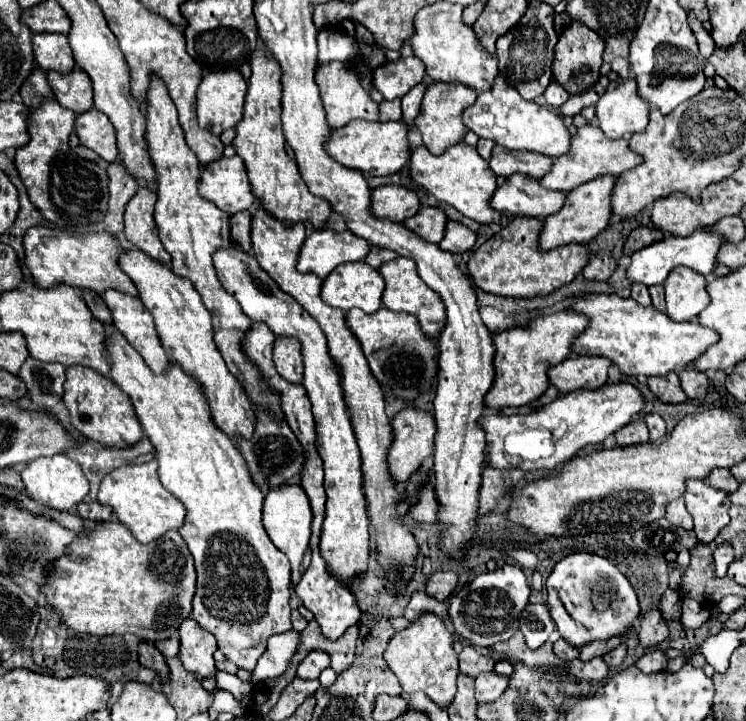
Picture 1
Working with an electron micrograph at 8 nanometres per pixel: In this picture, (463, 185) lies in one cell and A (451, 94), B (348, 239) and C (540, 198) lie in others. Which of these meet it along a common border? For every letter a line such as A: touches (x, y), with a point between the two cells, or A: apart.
A: touches (443, 152)
B: apart
C: touches (495, 208)

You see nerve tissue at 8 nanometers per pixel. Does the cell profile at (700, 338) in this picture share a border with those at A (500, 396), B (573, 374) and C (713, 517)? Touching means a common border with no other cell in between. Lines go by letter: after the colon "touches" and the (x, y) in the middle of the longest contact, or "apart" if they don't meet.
A: touches (583, 330)
B: touches (593, 355)
C: apart

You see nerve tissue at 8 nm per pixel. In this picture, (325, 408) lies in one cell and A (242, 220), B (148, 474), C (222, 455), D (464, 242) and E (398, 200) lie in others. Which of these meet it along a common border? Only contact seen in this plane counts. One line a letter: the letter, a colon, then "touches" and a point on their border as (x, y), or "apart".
A: touches (242, 249)
B: apart
C: apart
D: apart
E: apart

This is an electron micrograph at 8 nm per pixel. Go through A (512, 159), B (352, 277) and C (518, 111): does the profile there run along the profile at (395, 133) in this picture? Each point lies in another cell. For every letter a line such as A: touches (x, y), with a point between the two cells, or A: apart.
A: apart
B: apart
C: apart

